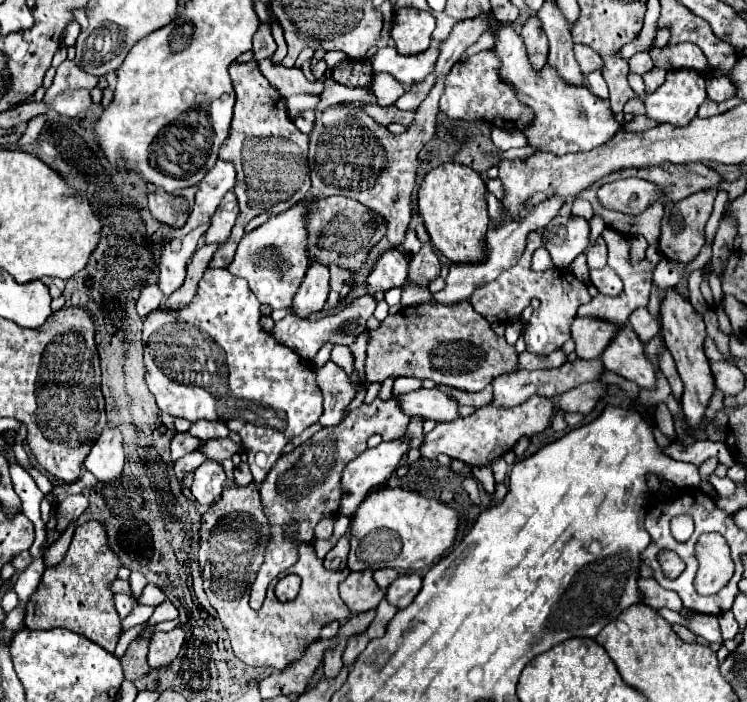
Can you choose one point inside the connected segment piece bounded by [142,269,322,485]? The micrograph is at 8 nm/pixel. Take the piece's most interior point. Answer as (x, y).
(182, 350)

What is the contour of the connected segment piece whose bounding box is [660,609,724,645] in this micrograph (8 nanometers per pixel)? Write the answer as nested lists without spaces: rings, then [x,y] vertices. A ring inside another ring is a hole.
[[[660,609],[660,615],[670,621],[670,623],[678,623],[688,627],[694,635],[704,637],[708,643],[718,643],[722,645],[724,639],[720,635],[720,625],[718,625],[718,617],[716,615],[690,615],[690,617],[682,617],[680,613],[674,613],[670,609]]]

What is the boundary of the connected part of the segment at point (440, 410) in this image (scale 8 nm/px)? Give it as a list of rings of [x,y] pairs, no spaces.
[[[420,389],[412,393],[394,395],[402,413],[408,417],[426,417],[434,421],[454,421],[458,417],[458,403],[448,401],[440,389]]]

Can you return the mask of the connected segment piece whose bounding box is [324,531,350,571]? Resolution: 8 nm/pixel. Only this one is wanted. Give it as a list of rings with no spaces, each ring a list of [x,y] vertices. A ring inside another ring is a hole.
[[[346,531],[338,543],[328,551],[328,555],[324,557],[324,567],[326,569],[334,569],[334,571],[340,571],[346,567],[346,555],[348,555],[348,549],[350,549],[350,531]]]

